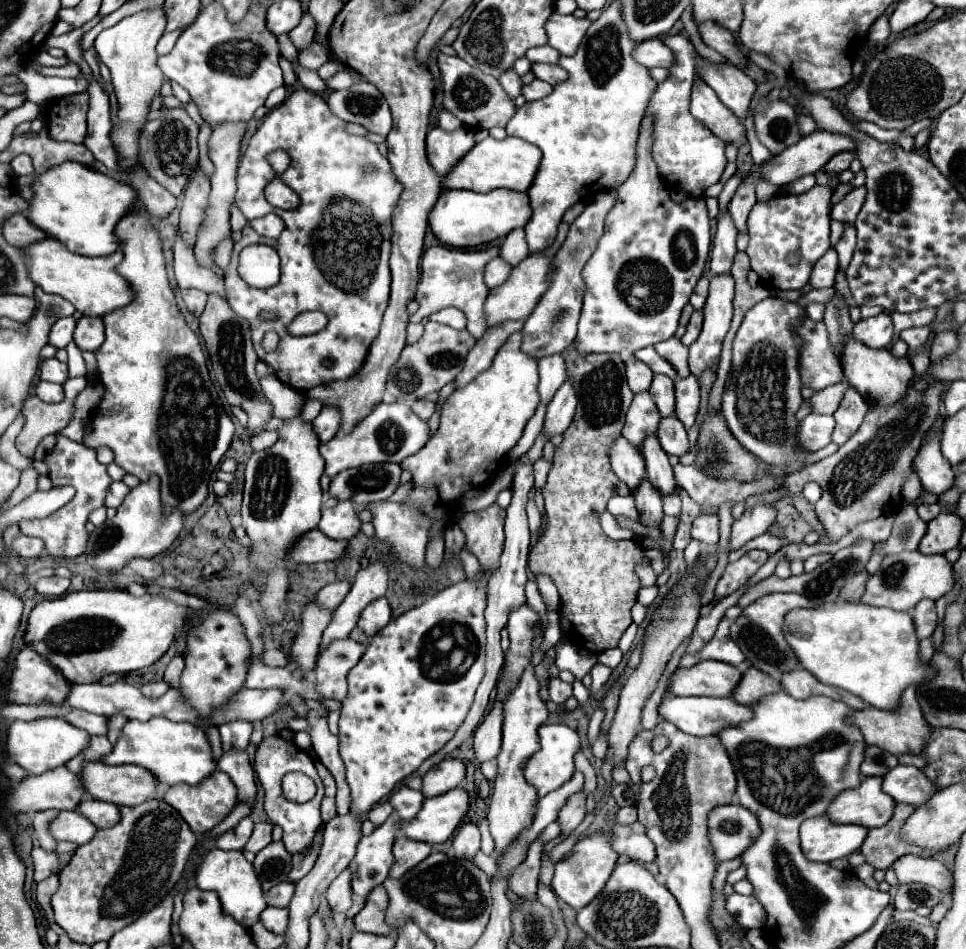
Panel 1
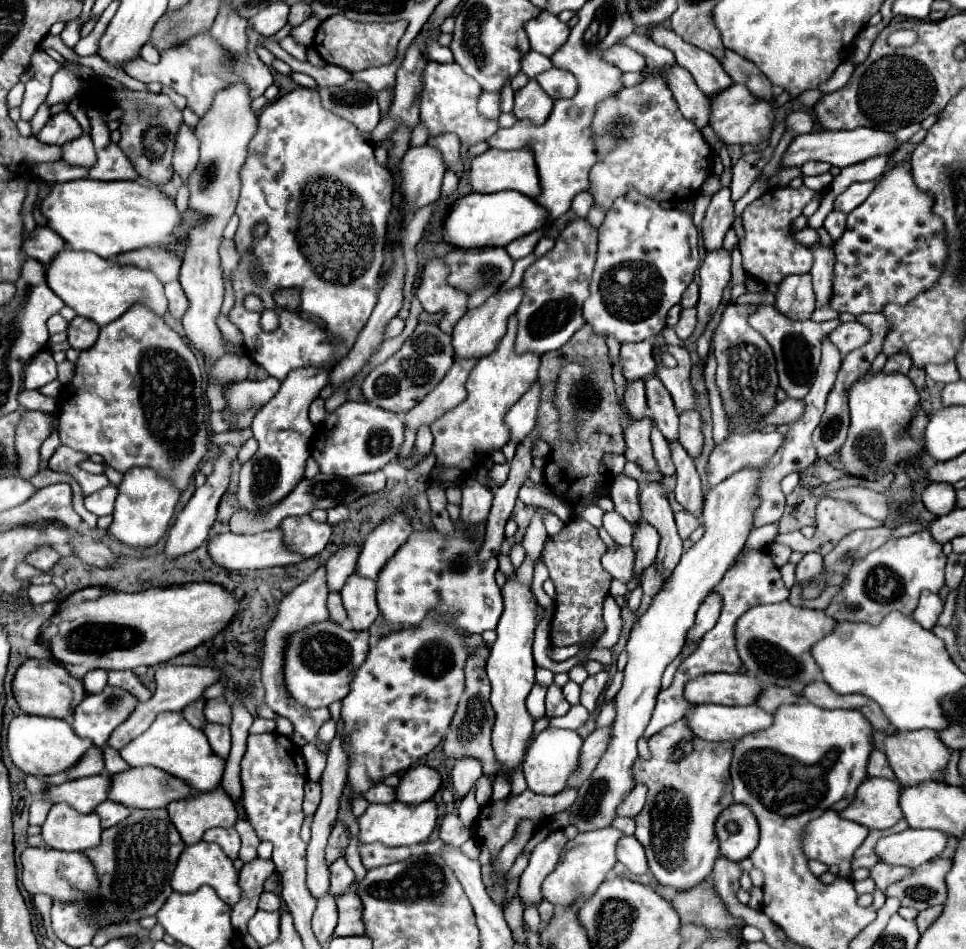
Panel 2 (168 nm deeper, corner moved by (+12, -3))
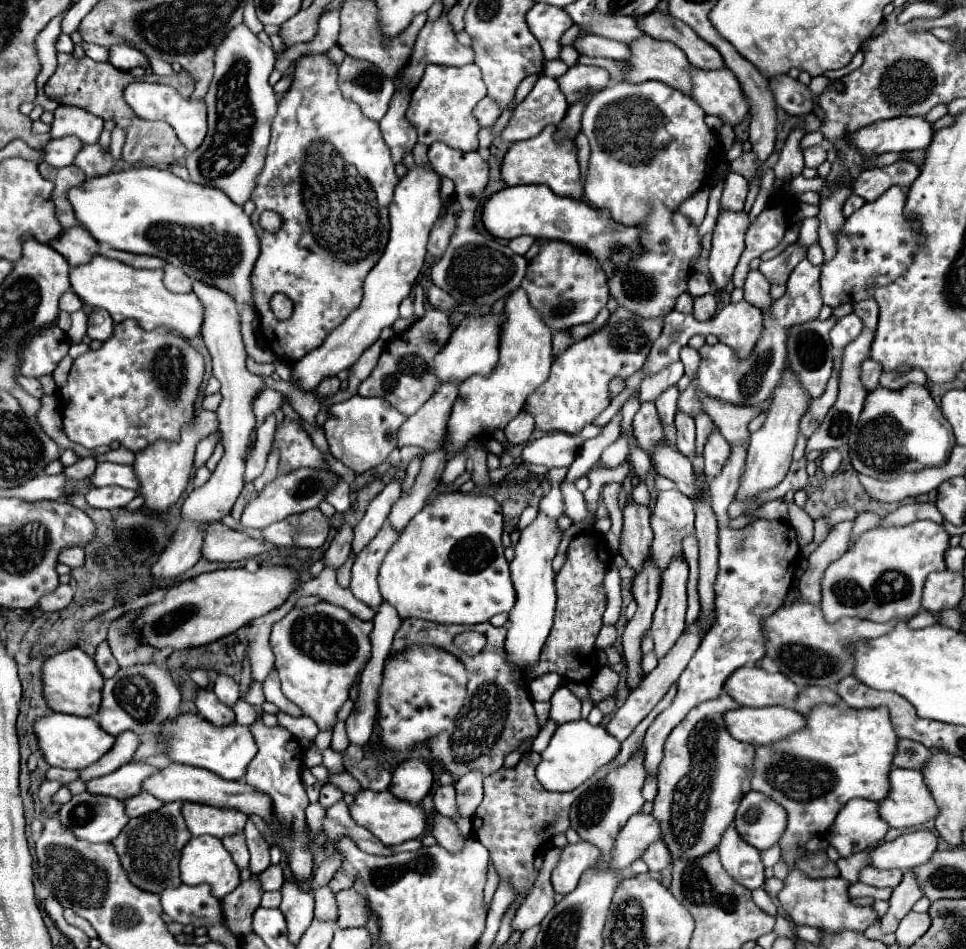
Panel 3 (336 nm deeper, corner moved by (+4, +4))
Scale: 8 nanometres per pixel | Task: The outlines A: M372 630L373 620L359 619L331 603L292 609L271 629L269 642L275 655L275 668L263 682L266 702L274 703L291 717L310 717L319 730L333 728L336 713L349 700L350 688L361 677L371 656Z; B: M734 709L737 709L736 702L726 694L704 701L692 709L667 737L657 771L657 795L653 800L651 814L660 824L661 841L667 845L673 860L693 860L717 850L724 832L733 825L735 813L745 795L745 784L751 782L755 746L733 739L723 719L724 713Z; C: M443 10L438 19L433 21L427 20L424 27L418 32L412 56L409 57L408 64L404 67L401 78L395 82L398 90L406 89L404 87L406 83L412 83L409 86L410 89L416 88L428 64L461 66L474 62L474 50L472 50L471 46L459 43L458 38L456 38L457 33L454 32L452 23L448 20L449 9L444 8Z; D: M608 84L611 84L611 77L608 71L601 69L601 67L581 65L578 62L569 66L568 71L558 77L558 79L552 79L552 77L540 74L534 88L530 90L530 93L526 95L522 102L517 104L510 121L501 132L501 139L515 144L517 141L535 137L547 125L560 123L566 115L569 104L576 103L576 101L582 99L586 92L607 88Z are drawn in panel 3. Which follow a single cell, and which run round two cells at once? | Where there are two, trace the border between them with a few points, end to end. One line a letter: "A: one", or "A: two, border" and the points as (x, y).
A: two, border (276, 668), (281, 691), (300, 709), (303, 715)
B: one
C: one
D: two, border (556, 79), (559, 90), (569, 103)

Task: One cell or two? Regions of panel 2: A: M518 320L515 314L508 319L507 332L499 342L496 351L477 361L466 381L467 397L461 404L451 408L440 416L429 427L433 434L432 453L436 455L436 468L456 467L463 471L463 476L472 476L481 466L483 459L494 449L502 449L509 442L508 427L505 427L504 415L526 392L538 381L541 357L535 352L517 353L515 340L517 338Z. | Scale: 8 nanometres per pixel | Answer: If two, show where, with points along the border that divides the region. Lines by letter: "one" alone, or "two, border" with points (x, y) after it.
A: one

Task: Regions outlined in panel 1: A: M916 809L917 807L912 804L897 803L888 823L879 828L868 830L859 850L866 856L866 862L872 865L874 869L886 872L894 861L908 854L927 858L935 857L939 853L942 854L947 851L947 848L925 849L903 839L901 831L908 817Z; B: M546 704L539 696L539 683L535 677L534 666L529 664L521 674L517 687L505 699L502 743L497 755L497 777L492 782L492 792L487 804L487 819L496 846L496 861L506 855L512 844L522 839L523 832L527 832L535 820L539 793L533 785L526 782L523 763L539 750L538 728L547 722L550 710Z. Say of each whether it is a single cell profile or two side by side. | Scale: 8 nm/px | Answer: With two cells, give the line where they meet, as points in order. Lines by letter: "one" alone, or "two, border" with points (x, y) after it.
A: one
B: one

